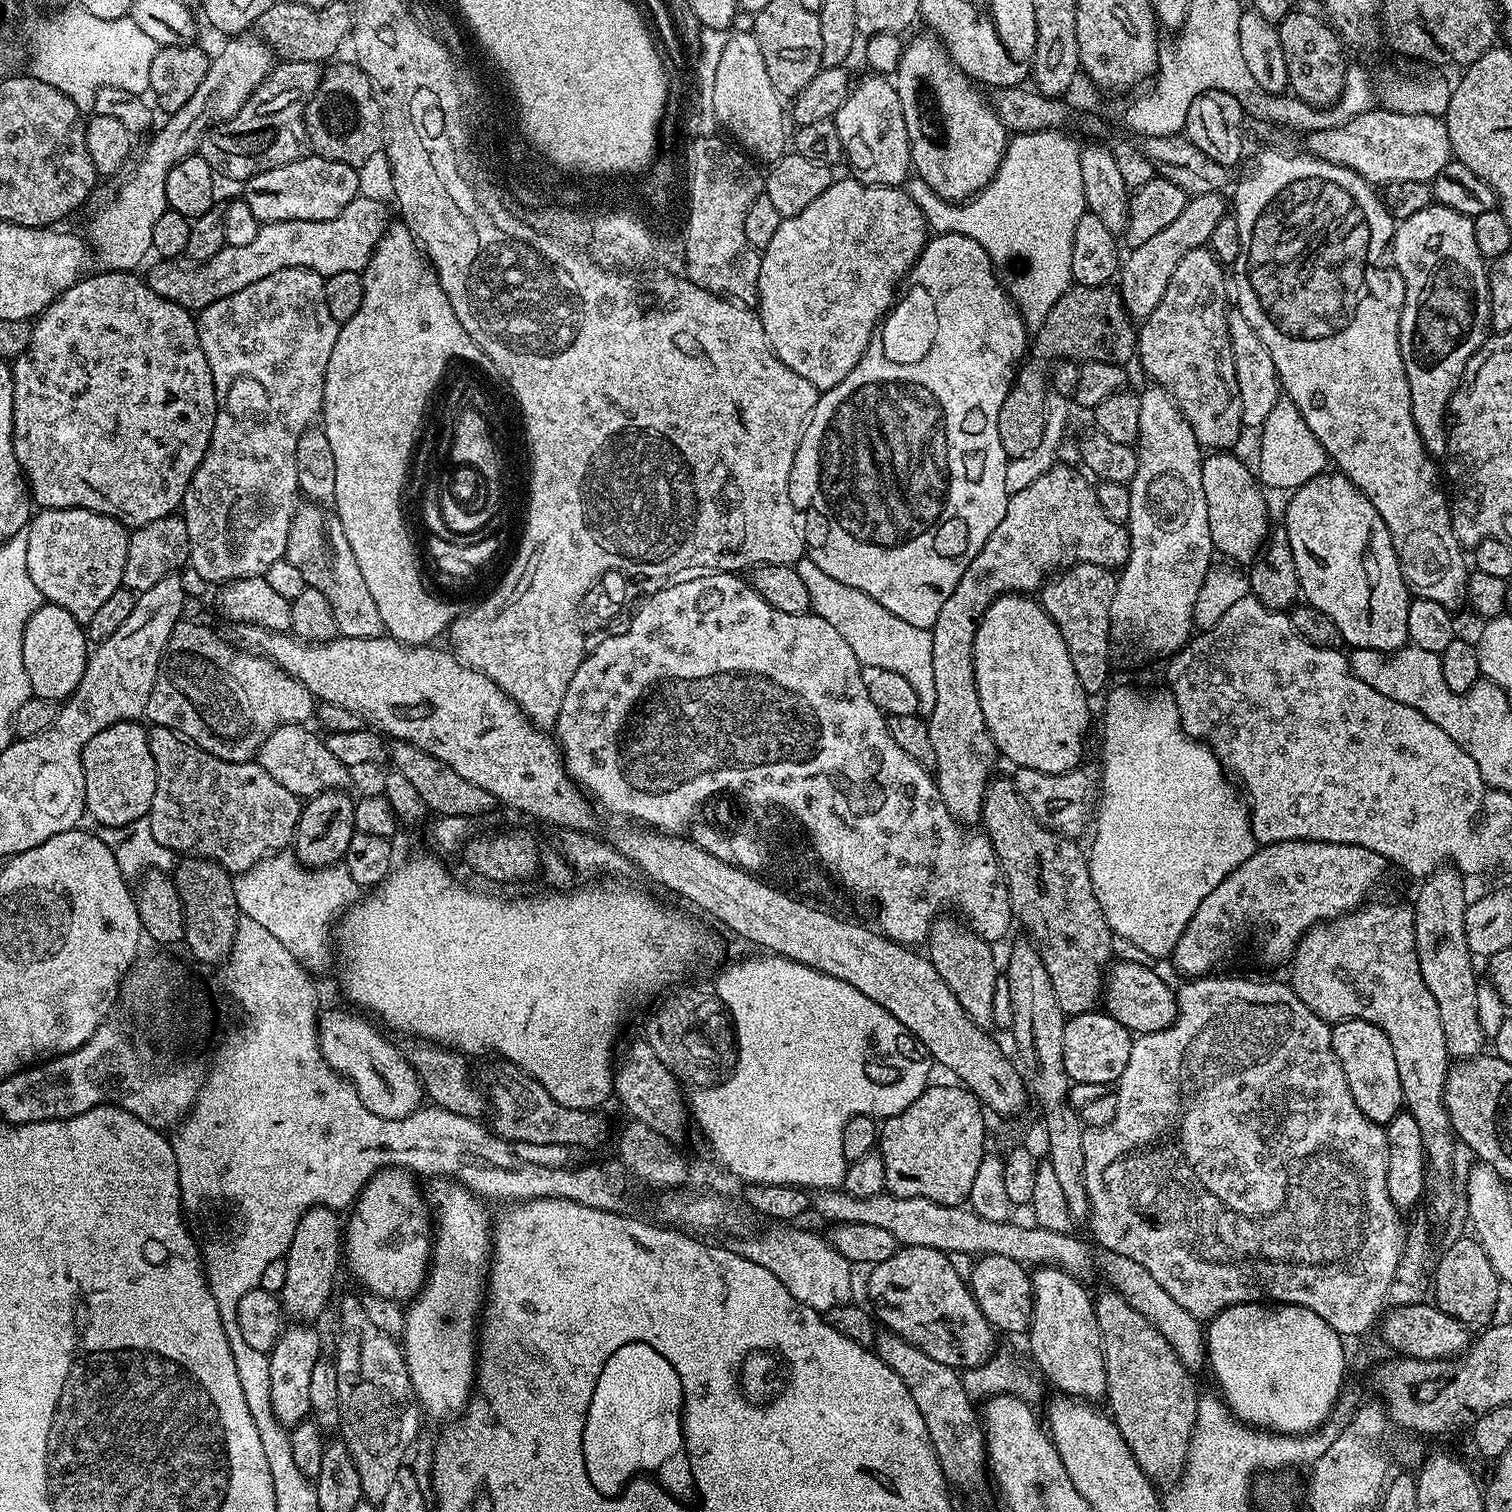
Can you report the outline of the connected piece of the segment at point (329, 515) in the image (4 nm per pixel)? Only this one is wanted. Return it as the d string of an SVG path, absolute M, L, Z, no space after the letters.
M311 502L301 503L292 519L284 555L302 574L305 585L319 590L326 597L326 602L330 602L339 635L350 638L374 638L384 632L382 614L378 614L378 606L366 587L366 582L362 578L362 570L358 570L358 562L354 562L354 550L350 550L350 542L346 542L342 522L336 517L335 511Z

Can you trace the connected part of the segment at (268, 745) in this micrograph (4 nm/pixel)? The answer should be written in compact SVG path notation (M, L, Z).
M287 724L271 732L268 741L259 750L258 763L266 774L270 774L270 778L274 778L274 782L286 786L290 794L301 798L347 789L350 776L350 769L330 754L327 743L319 740L304 724Z

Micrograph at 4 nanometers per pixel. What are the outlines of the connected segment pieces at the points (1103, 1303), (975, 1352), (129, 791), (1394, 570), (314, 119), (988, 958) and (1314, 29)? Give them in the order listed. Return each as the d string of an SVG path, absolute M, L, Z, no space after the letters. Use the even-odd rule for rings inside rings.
M1104 1290L1101 1296L1095 1297L1094 1303L1106 1362L1107 1411L1118 1426L1122 1438L1126 1438L1143 1472L1153 1482L1175 1482L1184 1471L1184 1461L1188 1458L1188 1443L1192 1437L1200 1401L1196 1384L1192 1381L1195 1380L1193 1373L1188 1371L1178 1354L1174 1354L1170 1342L1162 1338L1160 1331L1146 1317L1138 1314L1138 1310L1134 1310L1134 1306L1130 1306L1130 1302L1126 1302L1117 1292Z
M900 1246L886 1262L875 1265L868 1276L868 1296L872 1299L871 1311L875 1319L880 1320L887 1331L898 1334L906 1342L910 1342L922 1354L930 1354L934 1362L942 1362L942 1366L950 1366L957 1370L976 1368L993 1355L992 1347L996 1344L997 1333L992 1324L982 1314L978 1302L972 1297L971 1287L965 1277L954 1270L951 1255L939 1252L926 1246Z
M123 720L114 726L106 726L106 730L94 734L94 738L86 742L80 761L84 771L84 806L87 815L97 820L97 825L120 827L134 822L135 819L147 817L150 806L154 802L156 767L154 754L150 754L148 733L143 723Z
M1325 470L1321 476L1310 478L1310 482L1295 489L1287 500L1288 509L1284 512L1282 526L1294 554L1303 599L1311 607L1322 610L1322 614L1338 626L1345 645L1389 654L1400 651L1409 643L1406 614L1410 593L1392 545L1390 530L1386 530L1386 522L1382 522L1382 514L1370 506L1370 498L1366 498L1354 482L1336 470Z
M355 62L333 63L333 68L323 69L320 84L304 108L304 129L308 135L309 149L315 155L361 166L377 151L384 142L384 118L374 98L372 80L366 78L363 70Z
M937 919L929 930L926 955L932 961L934 970L942 974L942 982L946 982L946 986L958 1000L958 1006L966 1012L973 1024L981 1030L991 1029L994 990L998 979L996 956L992 953L993 945L967 927L959 928L958 925L944 919Z
M1289 11L1279 24L1282 54L1286 58L1286 74L1291 95L1314 107L1324 108L1335 103L1342 94L1349 58L1344 57L1345 45L1327 19L1312 12Z

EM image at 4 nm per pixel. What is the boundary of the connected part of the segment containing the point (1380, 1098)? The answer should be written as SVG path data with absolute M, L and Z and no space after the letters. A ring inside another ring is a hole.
M1345 1018L1332 1028L1332 1049L1346 1074L1350 1094L1354 1094L1354 1102L1358 1102L1358 1110L1375 1124L1387 1126L1404 1104L1398 1062L1394 1062L1394 1046L1390 1046L1390 1038L1370 1022Z

